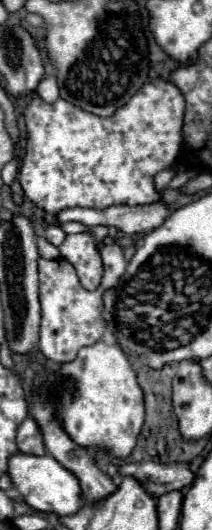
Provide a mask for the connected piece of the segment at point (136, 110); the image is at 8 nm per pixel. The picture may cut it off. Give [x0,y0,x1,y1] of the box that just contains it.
[20,79,184,213]

